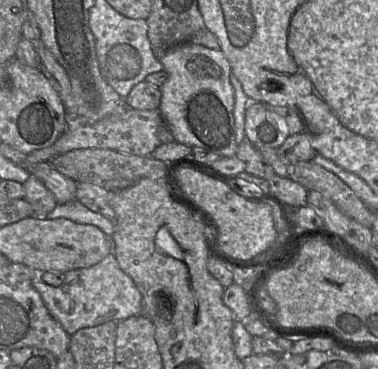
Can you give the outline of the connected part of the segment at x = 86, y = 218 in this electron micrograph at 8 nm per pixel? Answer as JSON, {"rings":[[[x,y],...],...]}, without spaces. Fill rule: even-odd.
{"rings":[[[77,200],[67,203],[57,203],[56,207],[48,214],[47,218],[66,218],[81,224],[95,225],[109,236],[112,236],[114,233],[113,221],[90,210]]]}

